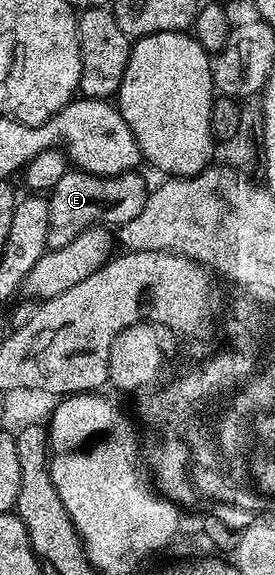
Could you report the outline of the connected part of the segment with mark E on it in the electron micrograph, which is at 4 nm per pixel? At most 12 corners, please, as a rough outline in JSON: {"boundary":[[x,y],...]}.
{"boundary":[[69,169],[54,185],[49,248],[138,217],[139,170]]}

